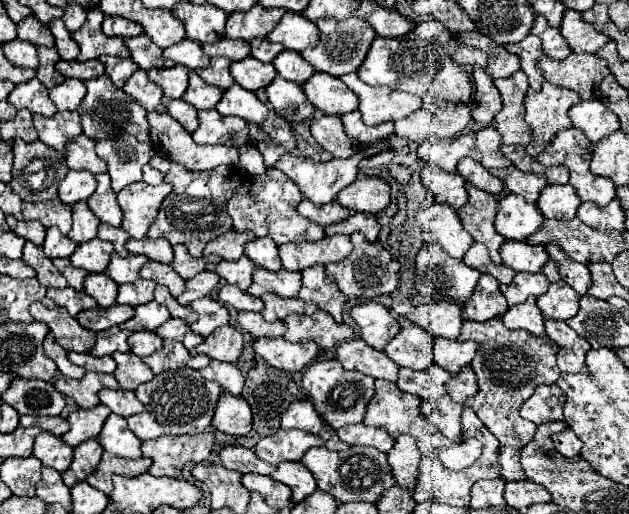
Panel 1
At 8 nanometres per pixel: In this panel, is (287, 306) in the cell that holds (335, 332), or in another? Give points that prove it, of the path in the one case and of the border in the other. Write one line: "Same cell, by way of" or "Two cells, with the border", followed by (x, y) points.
Two cells, with the border (284, 321), (289, 315), (292, 314), (311, 316), (315, 311), (318, 310)

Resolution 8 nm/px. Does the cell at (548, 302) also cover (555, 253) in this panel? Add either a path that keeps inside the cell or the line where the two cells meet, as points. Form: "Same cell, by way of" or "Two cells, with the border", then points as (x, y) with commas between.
Two cells, with the border (548, 260), (553, 260), (557, 263), (561, 279), (567, 285), (570, 285), (580, 296)

